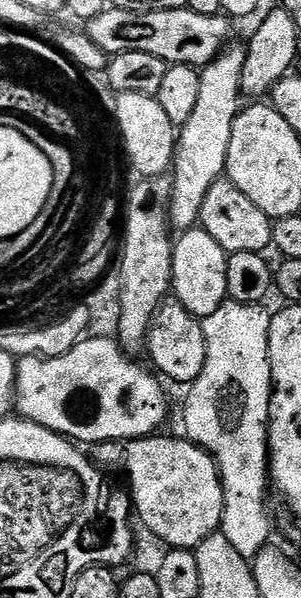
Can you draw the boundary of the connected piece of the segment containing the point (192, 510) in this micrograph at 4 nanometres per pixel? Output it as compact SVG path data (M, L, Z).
M156 433L145 439L114 439L108 443L94 444L93 459L104 468L120 467L127 474L138 518L140 515L144 525L155 531L157 538L164 539L168 548L194 549L201 545L201 541L205 541L222 528L223 483L219 479L219 467L204 447L198 447L190 439L166 439L163 433Z

